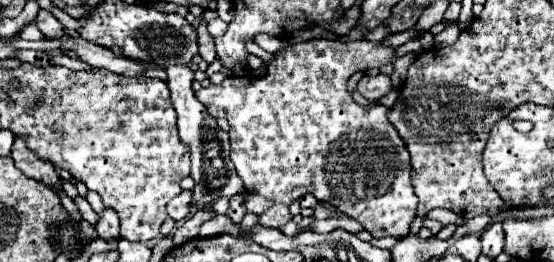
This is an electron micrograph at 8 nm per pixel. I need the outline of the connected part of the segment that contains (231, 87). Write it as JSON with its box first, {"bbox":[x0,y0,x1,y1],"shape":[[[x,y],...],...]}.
{"bbox":[195,39,417,239],"shape":[[[311,39],[311,41],[305,41],[305,43],[295,43],[295,45],[289,45],[287,49],[279,51],[277,53],[277,59],[269,63],[269,69],[267,69],[267,75],[263,77],[257,77],[257,79],[249,79],[249,77],[227,77],[223,83],[219,85],[209,85],[209,87],[201,87],[195,97],[207,107],[207,111],[213,115],[213,117],[225,117],[229,121],[229,137],[231,137],[231,161],[235,163],[235,169],[237,169],[237,175],[241,177],[241,181],[245,183],[245,189],[247,193],[257,193],[265,199],[269,199],[272,202],[271,208],[266,212],[259,215],[258,224],[263,227],[281,229],[283,225],[291,221],[292,216],[289,212],[289,205],[291,201],[299,199],[299,187],[303,187],[307,193],[315,195],[321,203],[331,203],[335,205],[339,211],[347,213],[349,217],[357,219],[375,239],[381,239],[381,237],[405,237],[409,233],[409,225],[415,217],[415,209],[417,209],[417,195],[413,193],[413,185],[411,185],[411,161],[409,161],[409,153],[407,153],[407,147],[405,147],[405,141],[399,137],[397,129],[391,125],[389,121],[389,107],[385,105],[359,105],[353,101],[349,89],[347,89],[347,81],[349,77],[359,71],[359,69],[379,69],[381,65],[389,65],[389,63],[395,63],[395,47],[391,45],[383,45],[381,41],[367,41],[367,39],[359,39],[359,41],[331,41],[331,39]]]}

